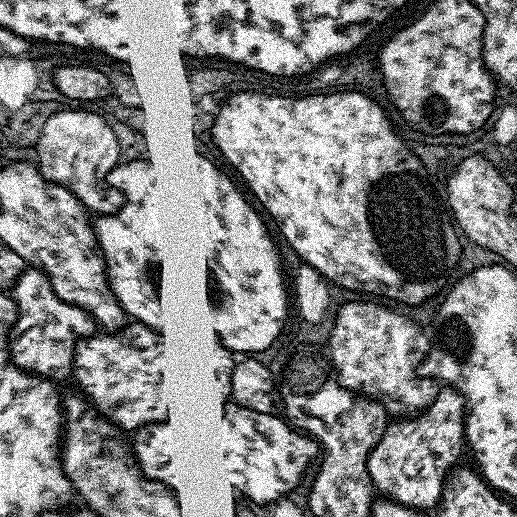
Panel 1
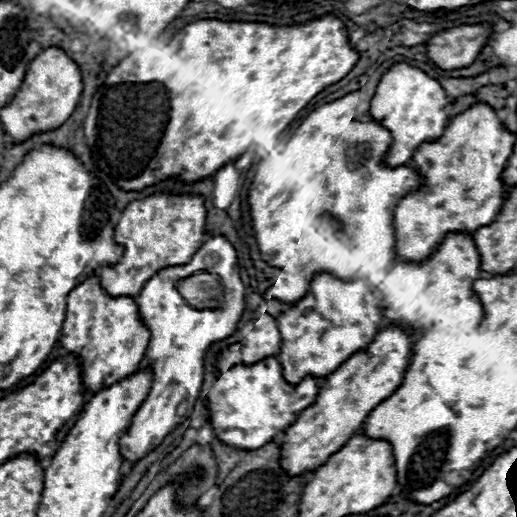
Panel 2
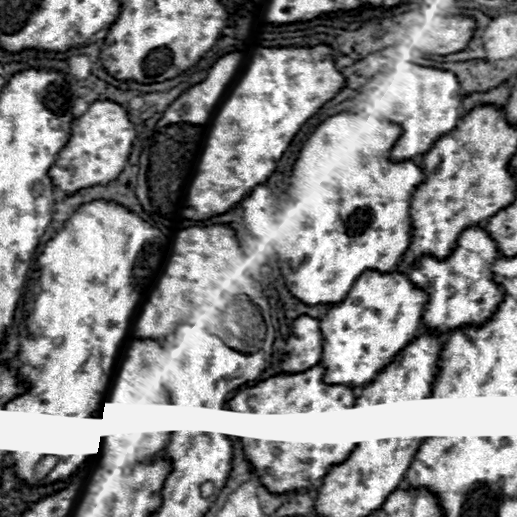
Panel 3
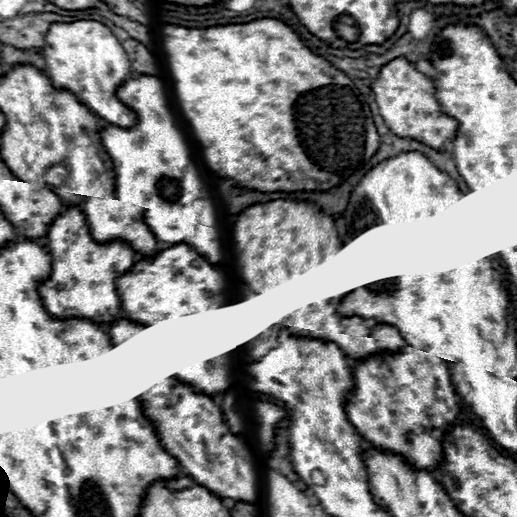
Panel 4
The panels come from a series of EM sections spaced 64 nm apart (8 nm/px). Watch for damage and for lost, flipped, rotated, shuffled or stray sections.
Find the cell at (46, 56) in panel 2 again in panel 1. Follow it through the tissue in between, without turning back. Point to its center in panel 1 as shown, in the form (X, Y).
(483, 202)

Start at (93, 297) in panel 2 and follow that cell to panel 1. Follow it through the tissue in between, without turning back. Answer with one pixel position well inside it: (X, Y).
(413, 457)

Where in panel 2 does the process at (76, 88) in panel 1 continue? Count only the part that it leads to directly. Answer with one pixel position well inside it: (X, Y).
(457, 47)

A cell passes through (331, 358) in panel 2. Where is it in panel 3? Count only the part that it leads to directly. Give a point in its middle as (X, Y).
(364, 333)

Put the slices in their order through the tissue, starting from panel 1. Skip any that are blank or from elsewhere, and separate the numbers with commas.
1, 4, 3, 2

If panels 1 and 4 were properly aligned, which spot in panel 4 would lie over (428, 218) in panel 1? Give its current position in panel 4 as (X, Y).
(358, 122)

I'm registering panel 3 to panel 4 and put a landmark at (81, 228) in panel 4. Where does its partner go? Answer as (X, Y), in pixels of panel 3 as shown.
(461, 252)

